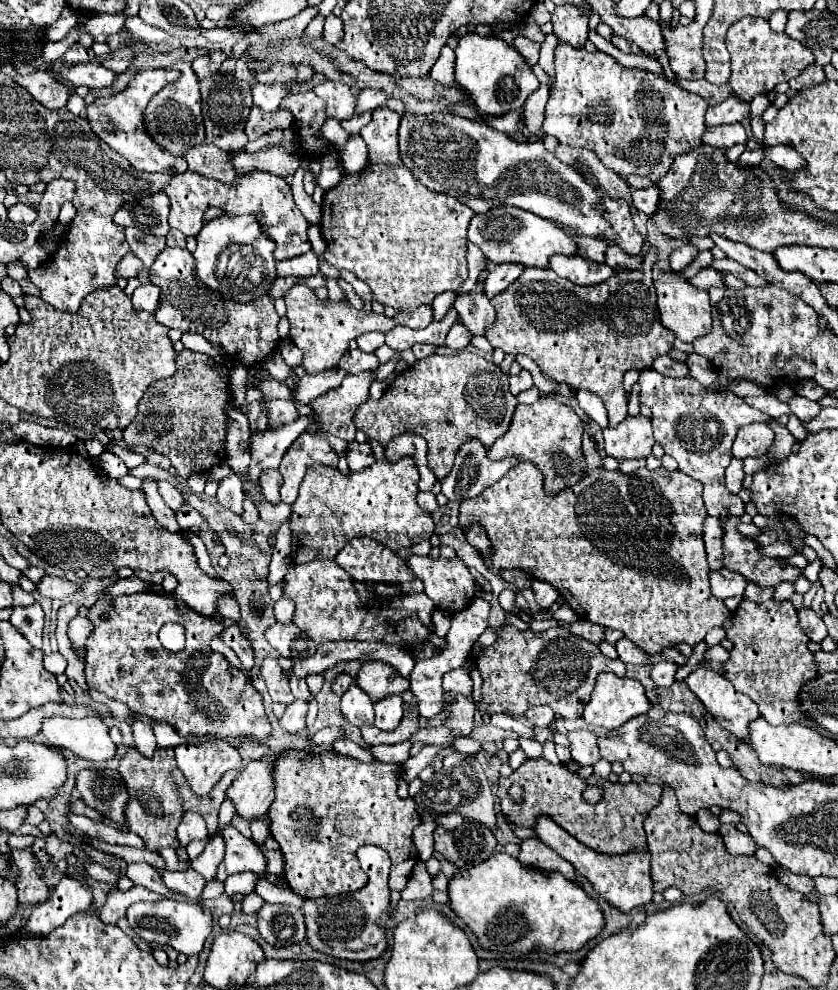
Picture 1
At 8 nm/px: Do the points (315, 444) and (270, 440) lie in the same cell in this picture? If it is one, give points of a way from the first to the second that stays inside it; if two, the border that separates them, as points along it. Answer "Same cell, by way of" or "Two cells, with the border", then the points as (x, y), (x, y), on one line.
Two cells, with the border (278, 469), (287, 449), (289, 449), (299, 435), (302, 435), (307, 430)

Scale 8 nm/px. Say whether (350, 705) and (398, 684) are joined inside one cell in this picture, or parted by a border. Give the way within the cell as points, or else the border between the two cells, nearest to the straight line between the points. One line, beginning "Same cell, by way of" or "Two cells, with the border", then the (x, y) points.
Two cells, with the border (354, 682), (361, 689), (363, 689), (365, 693), (369, 694), (369, 697), (371, 698), (371, 701), (374, 704)

